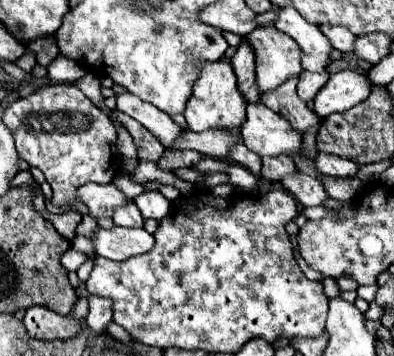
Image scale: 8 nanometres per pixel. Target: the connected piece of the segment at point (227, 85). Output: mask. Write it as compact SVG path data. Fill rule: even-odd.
M216 61L216 63L204 63L198 73L198 81L194 83L192 95L186 103L184 117L188 121L190 131L206 131L212 127L228 127L238 129L246 121L246 99L238 89L236 73L230 63Z

